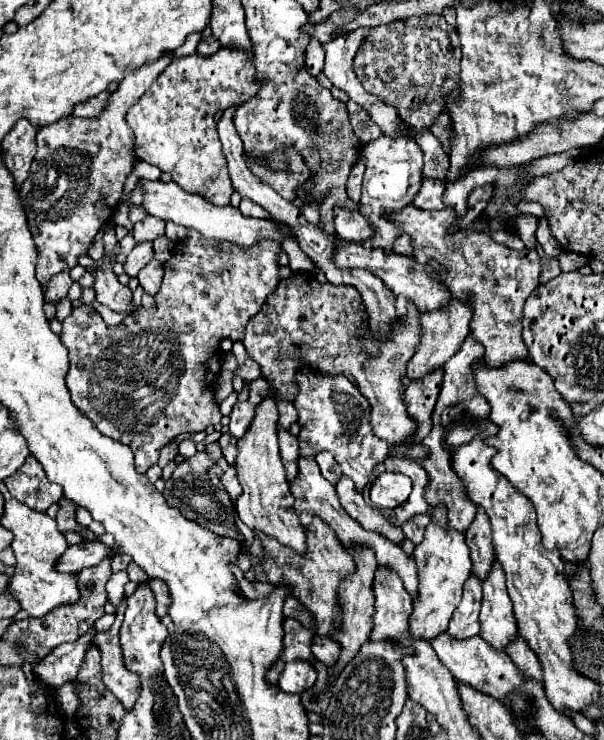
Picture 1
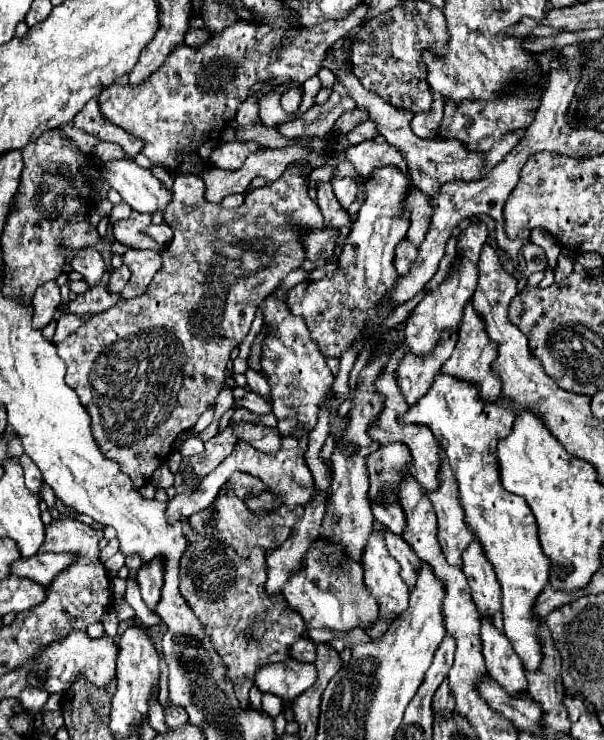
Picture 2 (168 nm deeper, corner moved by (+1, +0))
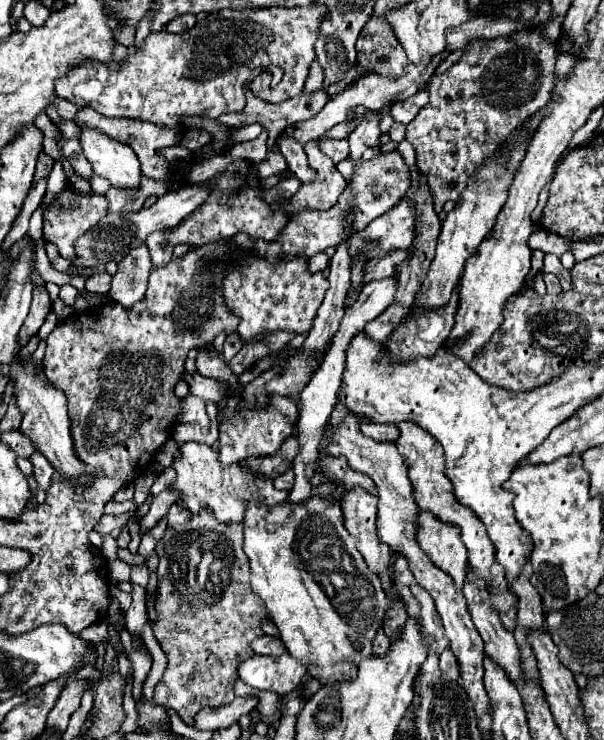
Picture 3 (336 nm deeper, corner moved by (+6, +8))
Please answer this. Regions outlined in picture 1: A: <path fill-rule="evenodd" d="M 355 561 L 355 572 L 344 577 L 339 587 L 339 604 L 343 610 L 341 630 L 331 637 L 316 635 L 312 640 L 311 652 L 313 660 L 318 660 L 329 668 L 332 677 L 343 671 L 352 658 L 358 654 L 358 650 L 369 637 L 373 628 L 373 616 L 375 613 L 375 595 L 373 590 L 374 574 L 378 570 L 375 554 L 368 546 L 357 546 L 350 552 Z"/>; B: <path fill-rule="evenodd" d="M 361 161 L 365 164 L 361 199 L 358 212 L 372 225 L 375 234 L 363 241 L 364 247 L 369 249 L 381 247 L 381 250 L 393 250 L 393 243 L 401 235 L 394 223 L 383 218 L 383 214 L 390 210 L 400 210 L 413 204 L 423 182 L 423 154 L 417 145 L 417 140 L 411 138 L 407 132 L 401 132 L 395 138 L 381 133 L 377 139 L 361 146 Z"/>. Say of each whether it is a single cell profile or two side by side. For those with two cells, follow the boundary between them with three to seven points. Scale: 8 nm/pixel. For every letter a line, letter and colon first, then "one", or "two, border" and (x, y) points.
A: two, border (330, 637), (340, 646), (340, 653), (335, 663), (328, 667)
B: one

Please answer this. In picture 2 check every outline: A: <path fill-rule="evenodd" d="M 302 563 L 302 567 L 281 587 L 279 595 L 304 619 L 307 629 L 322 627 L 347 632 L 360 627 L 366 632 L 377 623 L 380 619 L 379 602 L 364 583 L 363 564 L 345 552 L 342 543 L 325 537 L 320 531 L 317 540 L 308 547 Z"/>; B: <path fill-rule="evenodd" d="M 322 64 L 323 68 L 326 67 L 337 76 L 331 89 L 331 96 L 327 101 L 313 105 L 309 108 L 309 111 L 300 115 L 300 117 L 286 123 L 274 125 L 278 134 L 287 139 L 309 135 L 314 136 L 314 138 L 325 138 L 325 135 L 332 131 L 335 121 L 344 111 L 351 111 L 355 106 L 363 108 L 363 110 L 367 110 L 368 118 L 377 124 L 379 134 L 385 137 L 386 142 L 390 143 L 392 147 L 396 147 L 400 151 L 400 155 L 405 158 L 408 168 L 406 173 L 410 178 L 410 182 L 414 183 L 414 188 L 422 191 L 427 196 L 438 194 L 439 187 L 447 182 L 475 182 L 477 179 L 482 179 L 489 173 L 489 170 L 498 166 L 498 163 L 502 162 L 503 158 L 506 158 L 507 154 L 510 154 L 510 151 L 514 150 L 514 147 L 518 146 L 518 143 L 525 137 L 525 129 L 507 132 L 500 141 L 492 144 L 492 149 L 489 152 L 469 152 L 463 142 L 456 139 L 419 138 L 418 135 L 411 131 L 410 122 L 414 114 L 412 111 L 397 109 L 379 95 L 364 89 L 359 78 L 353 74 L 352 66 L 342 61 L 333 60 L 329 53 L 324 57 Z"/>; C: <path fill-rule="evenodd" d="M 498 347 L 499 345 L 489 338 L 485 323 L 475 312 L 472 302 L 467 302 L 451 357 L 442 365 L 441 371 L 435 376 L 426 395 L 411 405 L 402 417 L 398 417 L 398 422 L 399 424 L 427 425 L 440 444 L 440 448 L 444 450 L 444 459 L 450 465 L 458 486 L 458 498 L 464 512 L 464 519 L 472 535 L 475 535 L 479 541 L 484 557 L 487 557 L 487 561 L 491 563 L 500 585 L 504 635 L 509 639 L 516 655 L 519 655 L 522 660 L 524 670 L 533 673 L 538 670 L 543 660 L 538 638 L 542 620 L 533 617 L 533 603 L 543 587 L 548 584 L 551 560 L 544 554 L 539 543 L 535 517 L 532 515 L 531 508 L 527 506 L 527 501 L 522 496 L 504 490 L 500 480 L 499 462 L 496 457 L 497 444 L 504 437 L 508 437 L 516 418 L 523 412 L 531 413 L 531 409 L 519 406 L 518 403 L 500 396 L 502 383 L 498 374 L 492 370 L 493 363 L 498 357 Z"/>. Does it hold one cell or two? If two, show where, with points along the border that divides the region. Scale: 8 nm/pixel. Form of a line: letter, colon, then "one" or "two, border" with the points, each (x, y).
A: one
B: two, border (337, 76), (348, 91), (356, 105)
C: two, border (439, 372), (471, 382), (477, 387), (478, 393), (487, 399), (493, 400), (500, 396)

